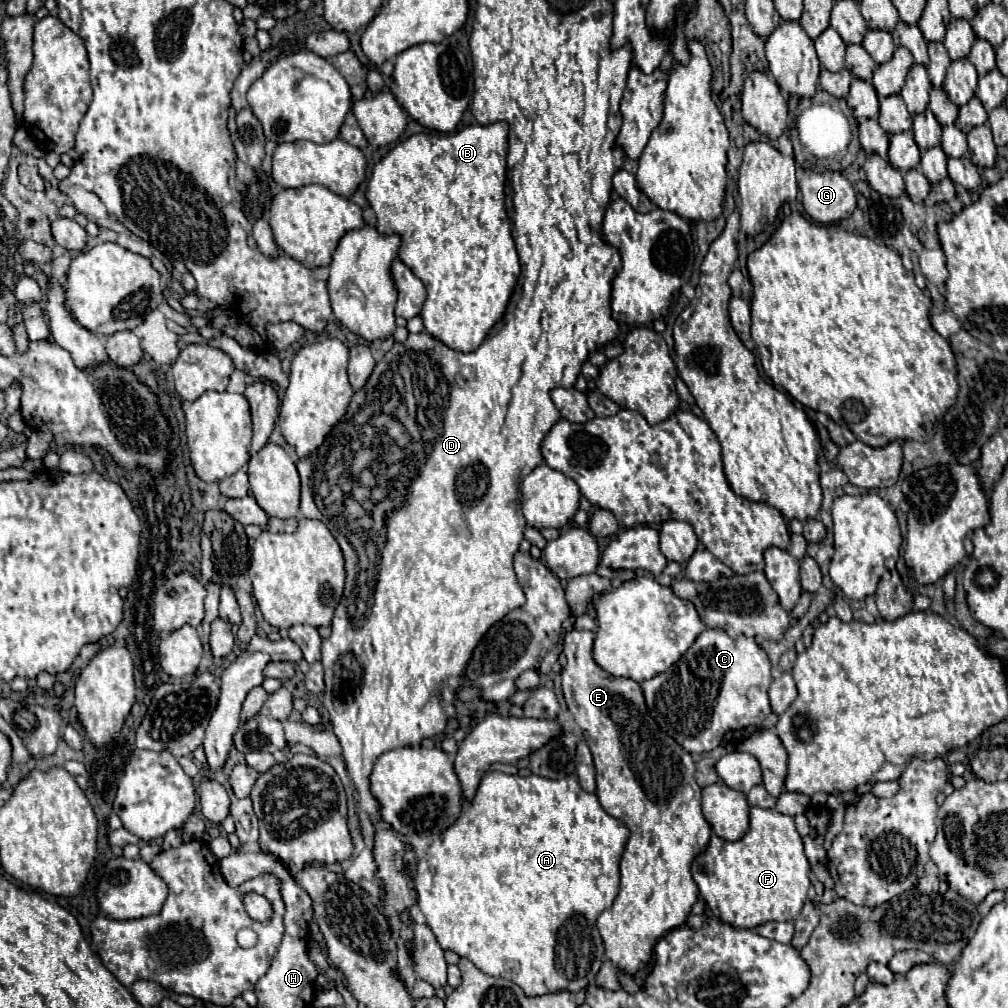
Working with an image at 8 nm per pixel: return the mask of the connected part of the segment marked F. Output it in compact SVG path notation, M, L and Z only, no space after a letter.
M754 806L746 836L736 842L712 836L706 850L692 862L692 878L716 918L738 930L752 930L766 922L788 922L798 916L810 888L810 864L794 818Z

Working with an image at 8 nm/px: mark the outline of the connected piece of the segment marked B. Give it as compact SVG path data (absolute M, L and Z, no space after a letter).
M508 124L466 126L454 134L418 132L394 146L372 172L366 198L376 210L380 234L400 234L400 260L424 282L428 298L422 308L426 332L460 352L472 352L486 332L502 318L510 292L518 280L520 262L504 208L504 178L508 152Z

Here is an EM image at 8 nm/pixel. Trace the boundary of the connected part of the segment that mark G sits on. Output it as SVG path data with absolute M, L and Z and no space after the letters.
M806 170L800 180L802 206L816 224L834 224L850 218L856 208L856 194L842 172Z

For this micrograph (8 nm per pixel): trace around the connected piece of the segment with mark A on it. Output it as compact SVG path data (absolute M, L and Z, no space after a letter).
M488 772L482 776L480 786L476 790L474 800L470 802L470 806L464 808L460 818L450 828L446 828L446 832L428 848L426 856L416 864L414 880L416 880L418 906L420 906L422 914L426 916L426 924L434 932L438 944L444 950L452 950L458 956L468 958L484 974L502 976L506 980L516 982L526 992L526 996L542 996L542 994L560 992L560 990L580 992L596 978L596 974L604 962L604 944L602 944L602 936L596 928L596 918L600 916L602 910L610 908L610 904L614 902L614 898L618 894L618 884L620 884L618 864L620 864L620 856L624 852L628 836L630 836L630 832L624 826L624 822L620 818L610 816L600 806L596 794L582 790L576 774L570 774L560 780L552 780L552 778L544 778L544 776L536 776L536 774L530 774L524 778L518 774L512 776L512 774L504 774L504 772Z

